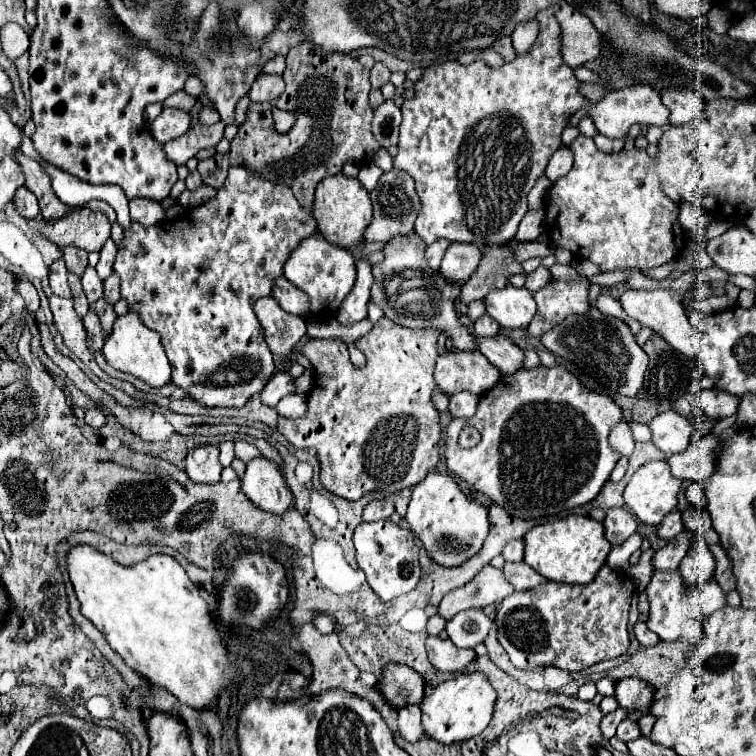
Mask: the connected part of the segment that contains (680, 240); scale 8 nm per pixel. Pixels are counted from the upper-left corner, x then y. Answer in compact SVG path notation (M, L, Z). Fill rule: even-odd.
M578 135L578 139L572 141L570 151L574 155L574 165L568 175L564 175L552 185L550 203L546 207L546 229L552 247L568 249L576 257L588 259L590 263L598 265L602 273L616 269L638 269L638 271L654 269L670 263L684 251L686 239L678 223L680 205L662 191L656 165L644 149L630 149L630 151L622 149L618 153L602 153L596 149L590 137Z

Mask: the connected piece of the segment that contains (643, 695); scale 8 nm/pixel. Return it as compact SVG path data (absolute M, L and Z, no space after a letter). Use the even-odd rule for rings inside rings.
M636 677L622 679L616 683L616 701L626 711L648 713L654 703L654 689Z

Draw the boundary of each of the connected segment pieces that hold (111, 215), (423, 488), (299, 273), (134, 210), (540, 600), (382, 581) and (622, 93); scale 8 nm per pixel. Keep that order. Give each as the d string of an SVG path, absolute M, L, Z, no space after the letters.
M90 201L86 207L90 207L92 211L102 211L112 223L116 221L116 213L114 213L114 209L112 209L108 203L104 203L104 201Z
M438 471L428 473L426 479L414 487L406 521L410 525L410 531L422 541L428 557L442 567L460 567L462 563L466 563L482 549L490 531L488 509L468 499L460 491L456 481Z
M314 233L308 239L302 239L300 247L292 251L284 265L284 277L310 297L312 317L336 317L340 303L346 299L348 291L352 291L352 283L356 281L356 261L350 251L330 245L320 233Z
M132 199L130 201L130 219L146 227L164 221L164 207L150 199Z
M604 565L592 583L566 585L548 581L542 587L542 591L536 587L514 593L496 605L498 641L514 667L534 669L554 665L564 671L582 671L598 661L626 653L630 645L626 631L628 609L636 589L624 571Z
M392 521L360 523L354 531L354 547L358 565L366 573L368 585L382 601L392 601L416 587L420 579L418 549L414 545L414 535L408 529L394 525Z
M634 85L634 87L624 87L620 91L610 91L600 101L588 101L584 111L592 117L596 129L610 139L626 137L632 125L640 125L640 127L658 125L658 127L662 127L668 123L668 109L660 103L660 95L648 85L642 85L642 87Z

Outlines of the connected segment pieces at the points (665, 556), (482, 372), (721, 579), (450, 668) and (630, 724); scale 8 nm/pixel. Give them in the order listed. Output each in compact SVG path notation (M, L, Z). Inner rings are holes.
M682 531L672 543L668 543L666 547L662 547L660 551L656 551L656 555L652 557L652 567L654 571L660 571L660 573L668 573L668 571L676 571L686 549L688 549L688 543L694 535L690 531Z
M450 351L438 357L434 377L442 393L468 391L480 397L496 387L500 371L480 351Z
M714 543L710 545L710 551L716 559L716 571L714 571L714 579L718 583L718 587L724 591L724 593L730 593L734 589L734 575L730 571L730 561L728 561L728 555L726 551L722 549L720 543Z
M428 637L426 651L428 661L442 673L462 671L476 657L472 649L458 649L450 639L442 641L440 637Z
M624 719L620 725L618 725L618 733L616 733L618 739L638 739L640 737L640 729L636 725L636 721L630 721L630 719Z

